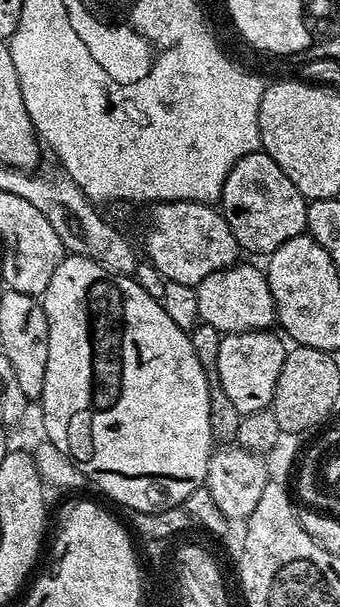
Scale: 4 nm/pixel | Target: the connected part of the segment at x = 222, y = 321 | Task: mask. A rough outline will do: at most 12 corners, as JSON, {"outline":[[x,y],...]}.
{"outline":[[246,261],[195,288],[221,333],[276,326],[266,274]]}

